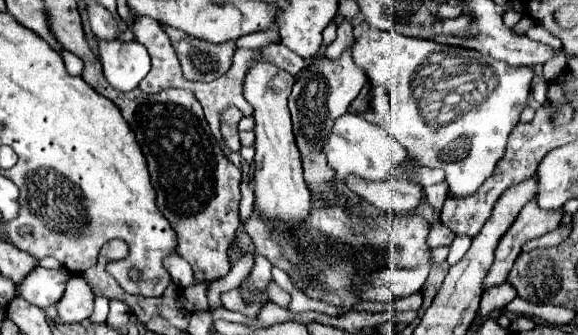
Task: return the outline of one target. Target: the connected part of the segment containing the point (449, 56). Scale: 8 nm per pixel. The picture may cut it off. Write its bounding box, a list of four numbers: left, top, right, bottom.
[353,30,535,198]

